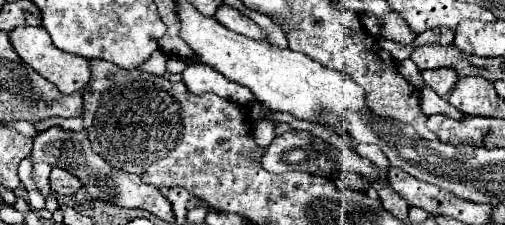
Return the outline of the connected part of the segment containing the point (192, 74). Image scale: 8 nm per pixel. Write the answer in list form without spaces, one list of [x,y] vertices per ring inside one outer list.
[[[192,63],[184,69],[184,85],[188,87],[190,93],[216,93],[228,101],[240,103],[240,105],[248,105],[250,101],[254,101],[252,91],[248,91],[246,87],[226,81],[220,73],[216,73],[212,67],[208,65],[200,65],[200,63]]]

